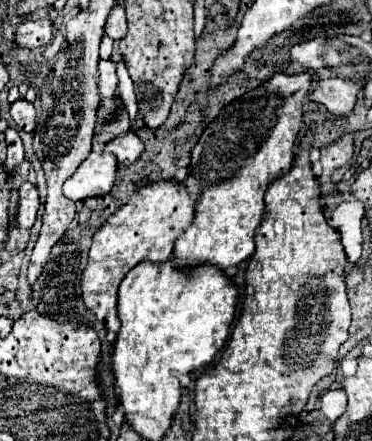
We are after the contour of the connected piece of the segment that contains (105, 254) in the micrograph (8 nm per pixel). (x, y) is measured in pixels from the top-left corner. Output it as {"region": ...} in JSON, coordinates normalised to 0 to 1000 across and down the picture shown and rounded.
{"region":[[[427,410],[368,429],[347,460],[315,474],[250,533],[234,605],[218,633],[218,673],[228,696],[255,710],[261,728],[272,728],[293,751],[315,755],[325,741],[315,719],[315,651],[336,619],[379,592],[444,596],[460,583],[465,546],[503,519],[503,510],[513,510],[519,483],[519,456],[492,420]]]}

